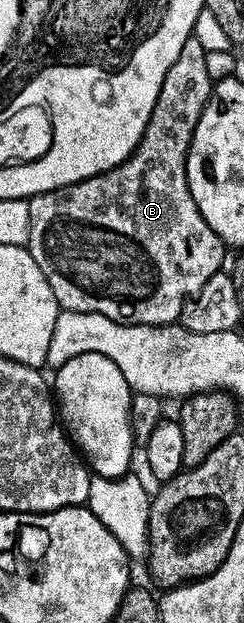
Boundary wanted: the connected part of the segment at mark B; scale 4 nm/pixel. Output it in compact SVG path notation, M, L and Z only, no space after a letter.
M191 36L180 48L180 56L172 63L172 68L164 76L164 84L160 84L160 96L156 96L156 108L152 108L152 116L146 125L144 136L138 142L133 154L126 161L117 166L115 170L109 170L103 174L97 174L91 178L80 180L76 184L61 186L48 192L40 192L28 200L29 204L29 240L27 250L40 264L40 270L56 296L59 307L72 312L92 312L104 316L124 325L150 325L167 326L177 323L181 316L181 309L186 301L200 293L201 288L208 282L212 274L221 271L223 267L226 245L222 238L216 236L216 232L200 216L196 204L192 200L192 192L188 188L188 176L186 175L186 161L188 160L188 148L192 144L192 132L196 132L196 120L200 120L200 112L204 112L204 104L208 104L212 89L212 77L210 78L210 62L204 45Z

